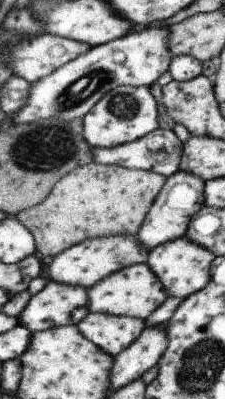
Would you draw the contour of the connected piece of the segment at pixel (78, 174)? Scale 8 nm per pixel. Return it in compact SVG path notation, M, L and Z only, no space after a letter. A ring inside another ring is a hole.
M92 161L57 182L46 201L19 212L16 217L35 234L39 254L55 258L86 239L137 235L166 184L167 178L156 171Z

